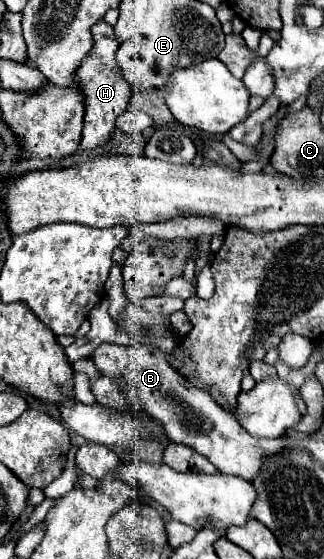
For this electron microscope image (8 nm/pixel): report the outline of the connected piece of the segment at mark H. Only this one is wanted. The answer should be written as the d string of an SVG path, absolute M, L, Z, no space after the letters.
M101 20L91 28L91 32L93 32L95 46L93 46L89 58L85 58L83 66L77 72L77 86L83 90L81 94L85 94L83 134L81 134L81 144L79 144L77 152L105 146L111 140L117 116L127 110L127 100L129 100L129 84L125 82L121 68L115 62L115 52L119 48L119 44L115 40L113 26L109 26L105 20Z

